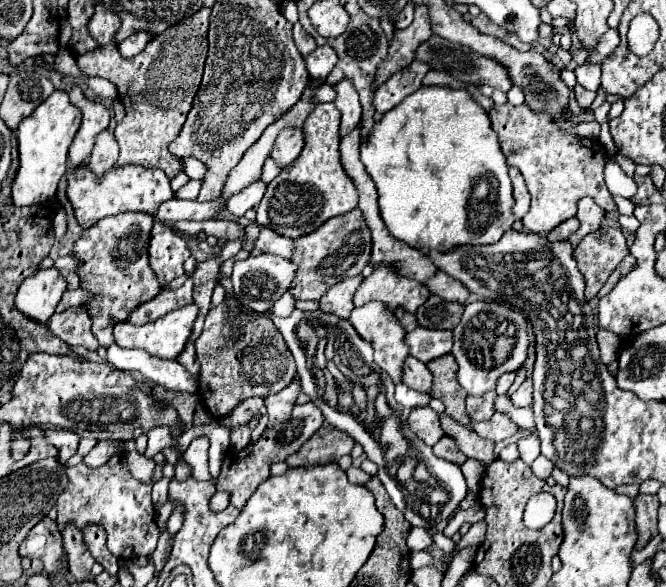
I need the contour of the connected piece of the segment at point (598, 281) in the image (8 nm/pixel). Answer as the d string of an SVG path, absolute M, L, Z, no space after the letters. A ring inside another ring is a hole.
M598 228L584 236L574 248L572 258L586 282L586 300L592 300L604 286L618 262L628 254L626 238L620 228Z

